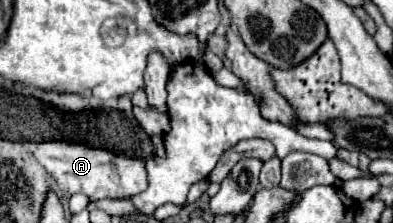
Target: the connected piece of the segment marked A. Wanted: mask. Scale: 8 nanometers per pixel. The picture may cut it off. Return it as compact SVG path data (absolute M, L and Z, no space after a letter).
M51 140L51 142L39 142L33 150L33 156L37 162L45 168L45 172L57 182L57 186L67 194L85 194L91 202L95 200L119 200L119 198L131 198L135 194L141 194L147 186L147 170L145 160L141 158L127 158L121 154L115 154L107 148L95 148L85 142L69 142L69 140Z

